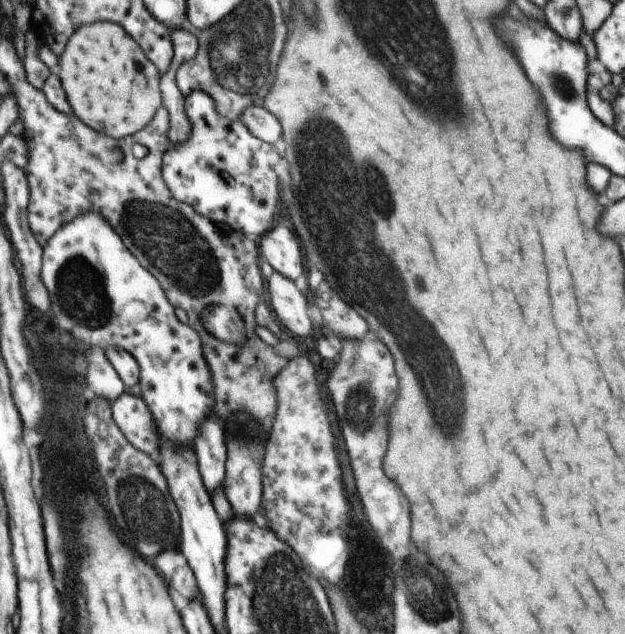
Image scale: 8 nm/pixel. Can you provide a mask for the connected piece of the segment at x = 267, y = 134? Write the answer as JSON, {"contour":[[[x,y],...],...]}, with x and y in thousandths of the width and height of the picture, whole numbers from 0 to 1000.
{"contour":[[[398,167],[387,175],[382,186],[405,216],[435,229],[448,226],[453,203],[445,188],[419,167]]]}

